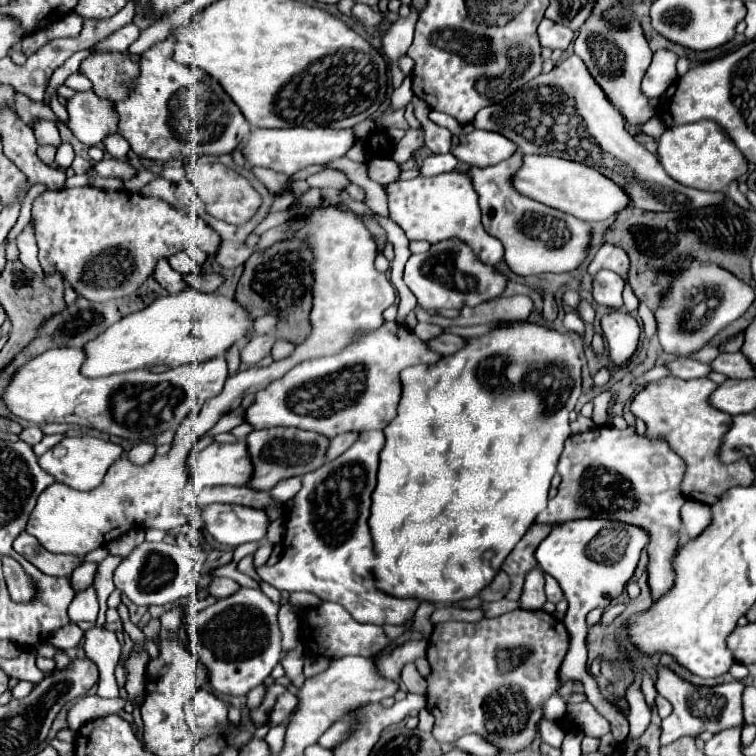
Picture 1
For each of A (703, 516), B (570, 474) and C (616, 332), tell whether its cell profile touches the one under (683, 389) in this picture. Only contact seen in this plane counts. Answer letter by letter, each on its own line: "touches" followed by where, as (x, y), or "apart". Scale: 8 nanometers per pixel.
A: touches (700, 501)
B: touches (678, 455)
C: apart

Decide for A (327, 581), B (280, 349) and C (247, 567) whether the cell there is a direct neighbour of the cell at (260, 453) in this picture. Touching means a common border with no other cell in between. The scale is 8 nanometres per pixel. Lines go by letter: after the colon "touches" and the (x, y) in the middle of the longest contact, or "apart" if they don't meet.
A: touches (315, 469)
B: apart
C: apart

